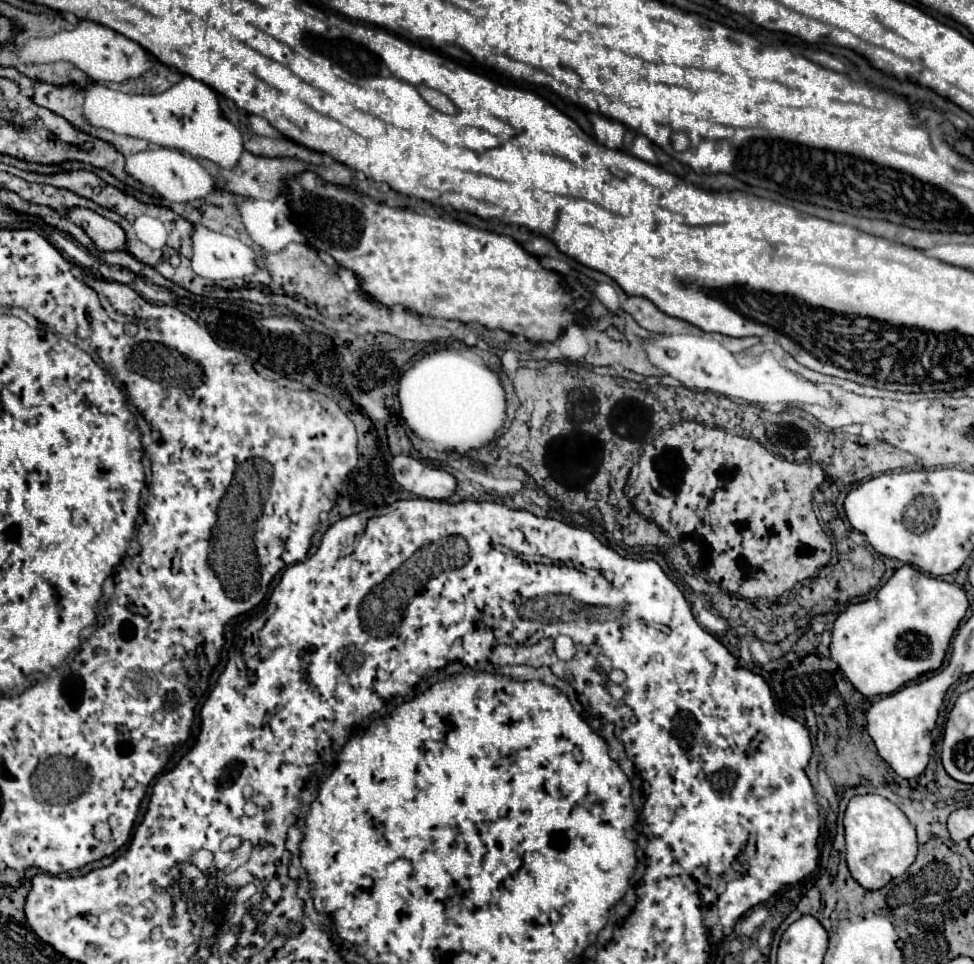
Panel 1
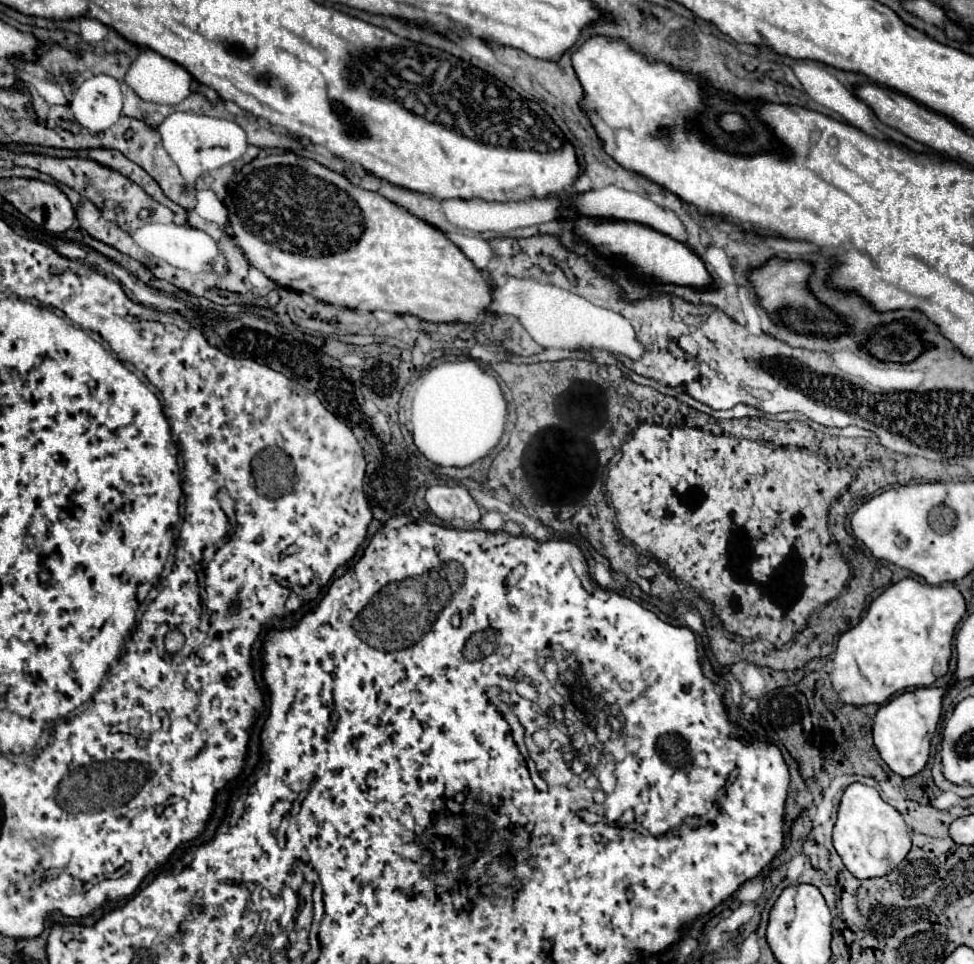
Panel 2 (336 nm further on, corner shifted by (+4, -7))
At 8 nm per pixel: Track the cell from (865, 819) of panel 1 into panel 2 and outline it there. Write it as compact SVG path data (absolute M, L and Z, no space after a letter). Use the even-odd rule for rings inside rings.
M851 783L841 797L837 823L833 827L833 845L843 865L857 879L869 879L891 873L909 853L911 837L901 813L885 803L877 789L863 783Z

